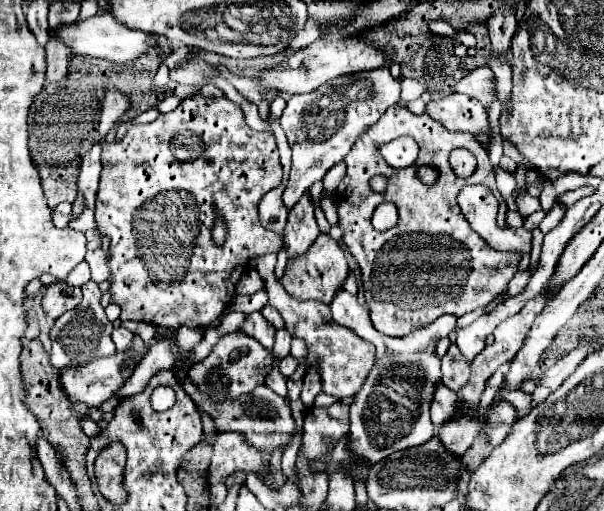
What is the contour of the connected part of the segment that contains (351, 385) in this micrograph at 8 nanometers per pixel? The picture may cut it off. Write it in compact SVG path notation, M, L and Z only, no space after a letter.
M266 254L258 258L256 270L260 272L260 276L266 282L266 292L270 298L270 306L276 308L284 320L284 328L290 332L292 338L300 338L308 344L308 356L306 356L306 370L317 365L318 374L322 384L322 391L326 394L334 394L338 400L346 398L346 396L354 396L362 382L364 382L372 362L374 362L374 346L362 338L358 338L354 332L350 332L344 326L338 326L336 322L332 322L332 314L330 314L330 306L322 304L315 300L299 301L294 300L284 290L284 286L280 284L280 280L274 274L274 266L276 266L278 256L276 254Z

